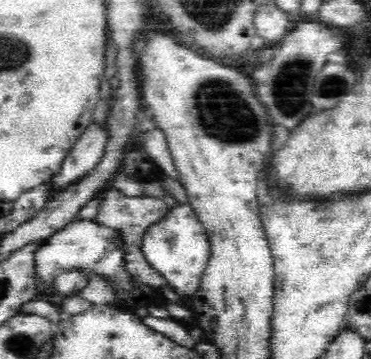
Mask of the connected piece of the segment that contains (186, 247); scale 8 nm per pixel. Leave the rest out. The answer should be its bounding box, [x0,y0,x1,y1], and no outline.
[142,203,211,298]

